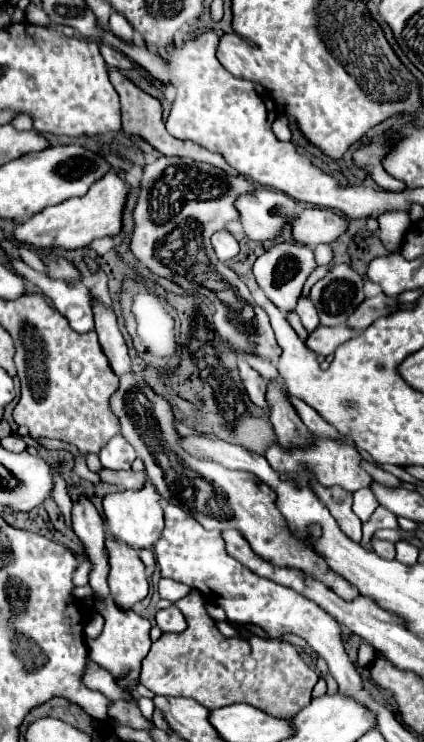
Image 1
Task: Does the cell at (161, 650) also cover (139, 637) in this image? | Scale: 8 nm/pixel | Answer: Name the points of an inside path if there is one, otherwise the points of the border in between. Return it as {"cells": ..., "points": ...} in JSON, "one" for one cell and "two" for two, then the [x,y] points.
{"cells":"two","points":[[139,682],[142,661],[144,660],[144,657],[146,657],[146,655],[150,652],[150,647],[153,642]]}

